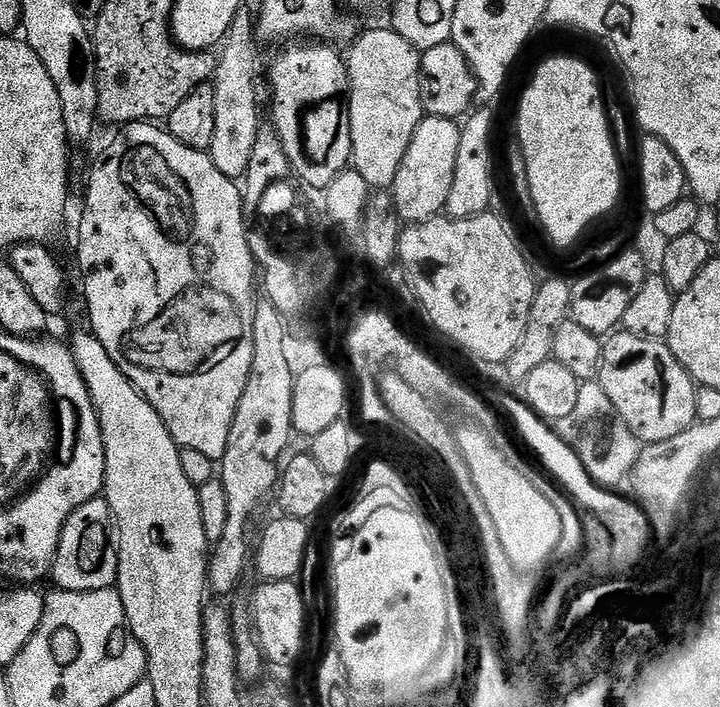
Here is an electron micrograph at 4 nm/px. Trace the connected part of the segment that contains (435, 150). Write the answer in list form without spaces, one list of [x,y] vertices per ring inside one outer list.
[[[425,115],[418,130],[414,130],[414,138],[410,138],[406,158],[402,158],[402,166],[398,166],[398,178],[390,189],[401,221],[423,224],[426,220],[437,219],[447,209],[458,162],[460,130],[461,125],[456,120],[429,115]]]

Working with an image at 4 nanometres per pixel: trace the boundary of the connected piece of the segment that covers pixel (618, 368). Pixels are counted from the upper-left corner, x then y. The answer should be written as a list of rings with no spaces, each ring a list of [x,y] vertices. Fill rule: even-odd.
[[[623,330],[609,335],[603,345],[603,360],[600,364],[598,381],[609,396],[610,402],[617,408],[618,414],[625,420],[626,426],[643,445],[670,440],[673,436],[682,434],[697,421],[698,386],[689,372],[674,357],[665,341],[646,339],[644,336]]]

